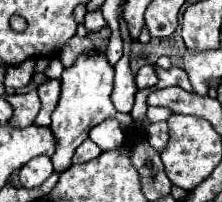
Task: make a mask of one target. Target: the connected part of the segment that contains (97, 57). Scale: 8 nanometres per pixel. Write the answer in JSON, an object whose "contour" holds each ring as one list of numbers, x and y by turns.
{"contour":[[99,48,77,56,75,64,63,70,61,98,59,98,59,104,53,112,53,116,51,116,51,130,53,130,53,136,57,138,57,150,51,156,55,172,65,172,71,166,73,150,87,138,87,132,93,126,97,126,99,122,103,122,107,118,117,118,121,122,123,130,135,128,131,114,121,114,111,104,109,96,113,90,113,76,115,76,115,68,109,64,107,54]]}

